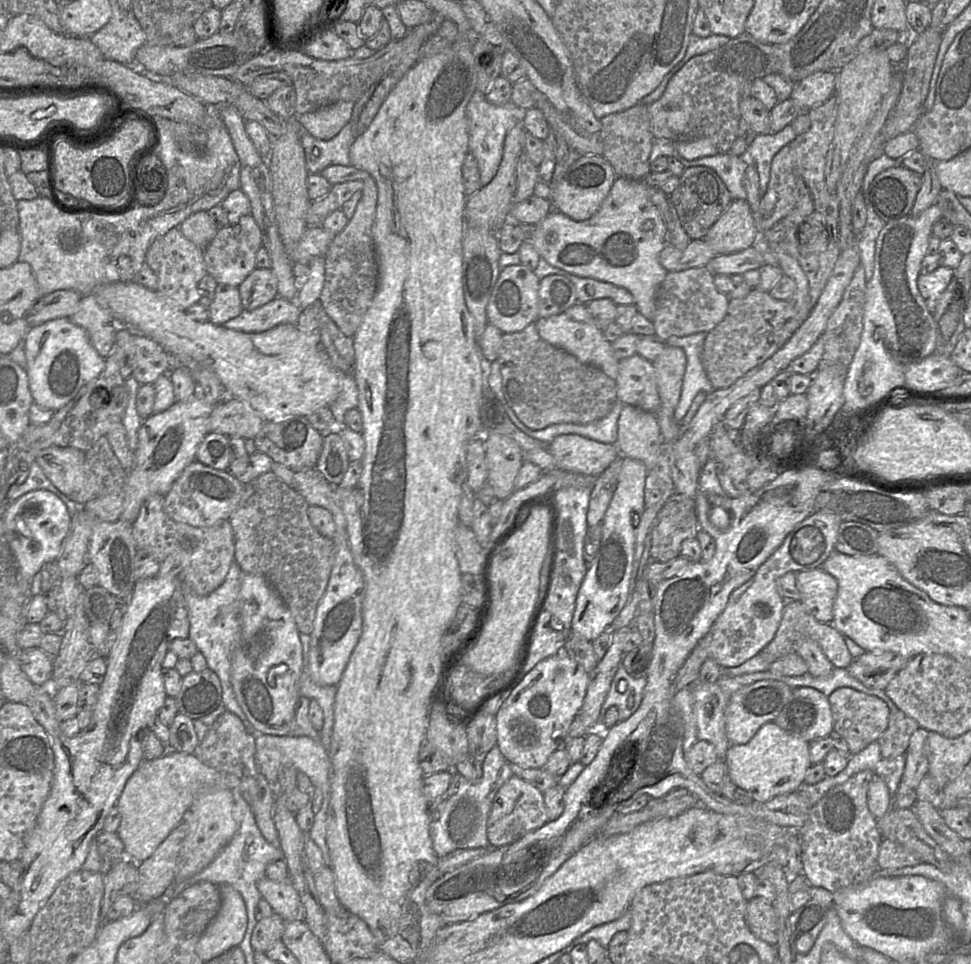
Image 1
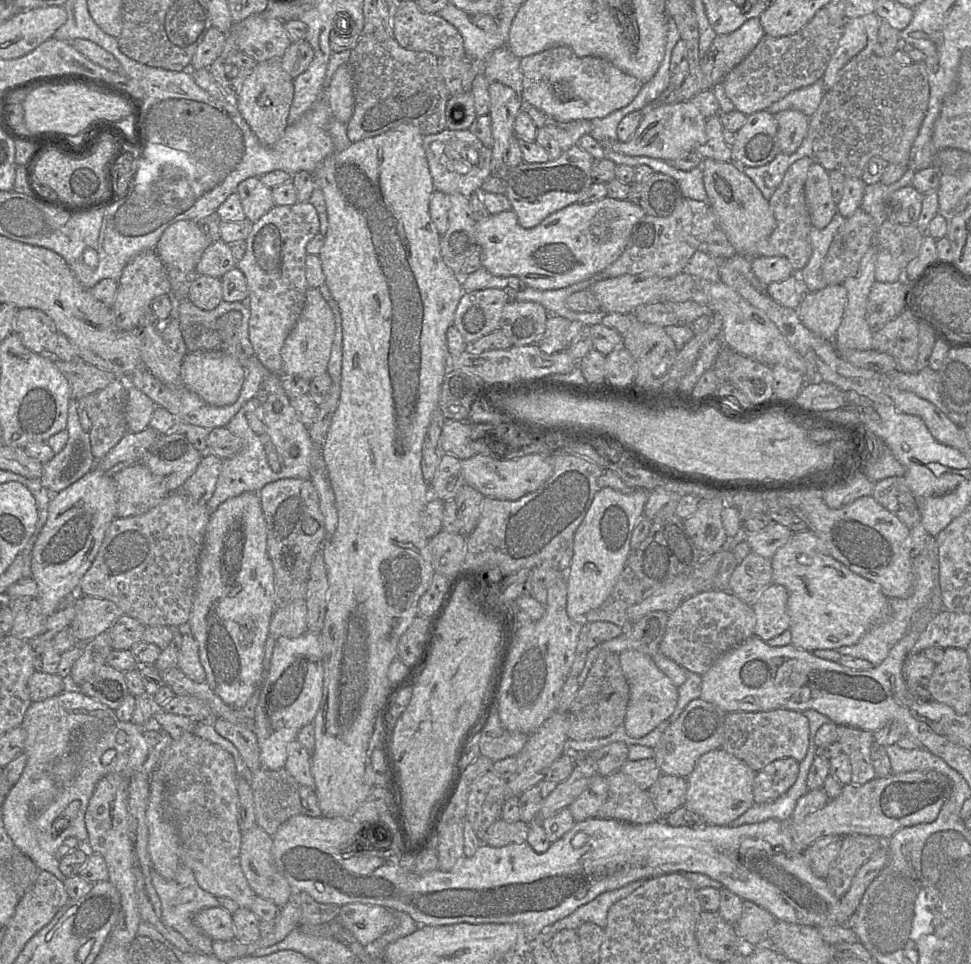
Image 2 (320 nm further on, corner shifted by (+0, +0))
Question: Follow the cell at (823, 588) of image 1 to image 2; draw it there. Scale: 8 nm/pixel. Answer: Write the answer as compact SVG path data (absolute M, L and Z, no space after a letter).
M780 584L769 585L751 605L756 615L754 635L763 641L777 637L790 627L788 592Z

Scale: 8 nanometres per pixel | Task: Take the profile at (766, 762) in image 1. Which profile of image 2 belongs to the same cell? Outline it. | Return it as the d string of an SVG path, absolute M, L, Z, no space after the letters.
M722 748L702 755L693 771L686 777L685 804L700 815L705 824L729 825L754 804L753 785L757 772Z

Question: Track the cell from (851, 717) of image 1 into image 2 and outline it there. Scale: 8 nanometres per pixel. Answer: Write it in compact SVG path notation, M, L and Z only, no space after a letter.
M837 726L837 740L850 760L853 785L863 785L874 778L876 773L871 760L871 746L874 733L871 731L845 726Z

